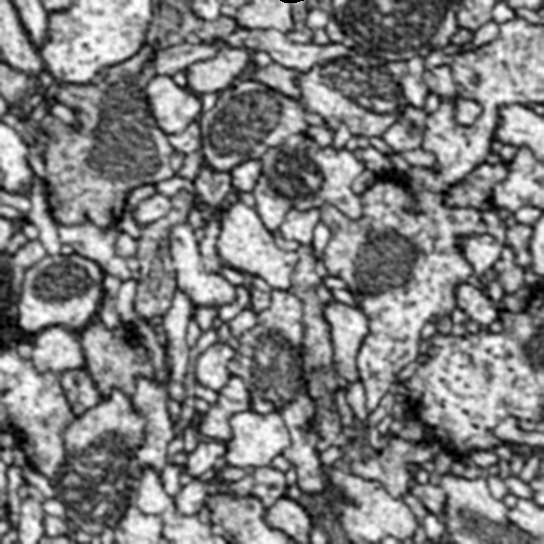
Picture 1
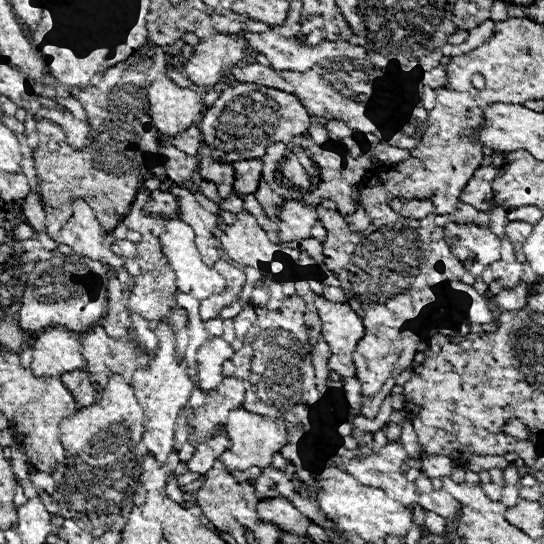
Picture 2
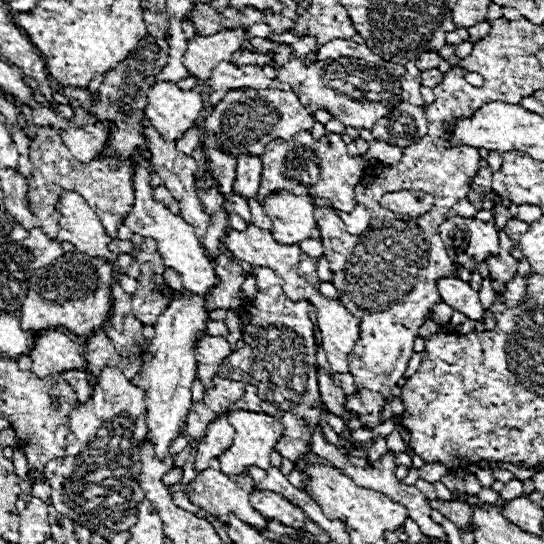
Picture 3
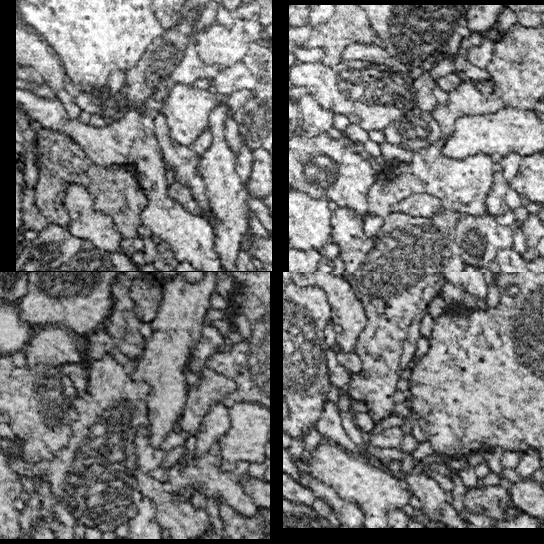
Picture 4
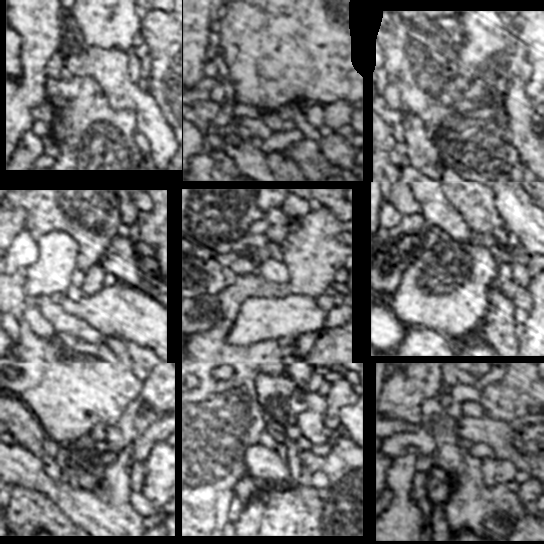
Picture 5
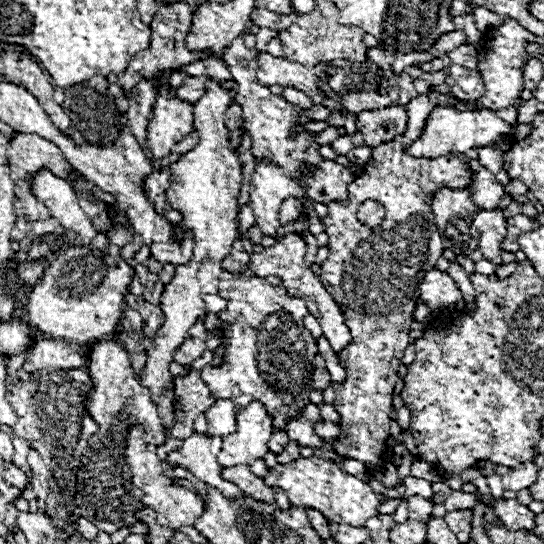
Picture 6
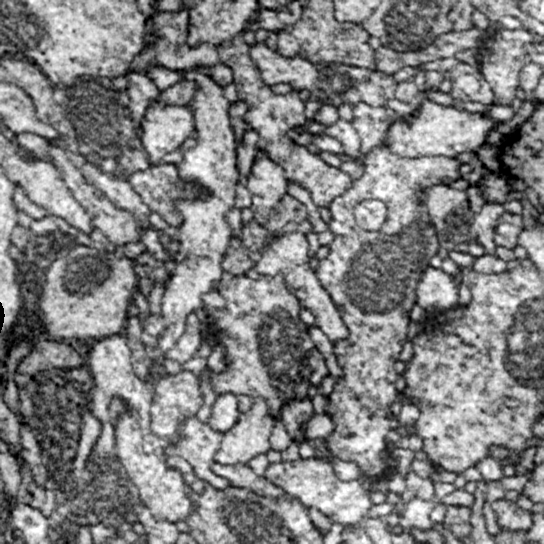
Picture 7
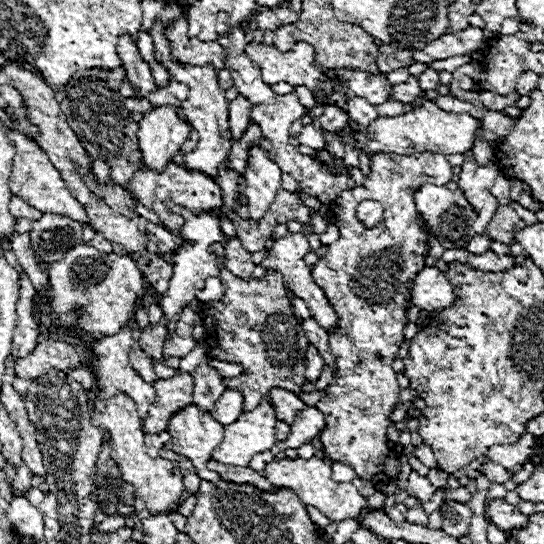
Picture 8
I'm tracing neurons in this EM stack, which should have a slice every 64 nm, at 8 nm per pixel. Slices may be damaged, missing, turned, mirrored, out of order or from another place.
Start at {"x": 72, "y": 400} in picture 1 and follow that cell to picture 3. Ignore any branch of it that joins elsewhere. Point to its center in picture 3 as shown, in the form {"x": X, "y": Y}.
{"x": 80, "y": 380}

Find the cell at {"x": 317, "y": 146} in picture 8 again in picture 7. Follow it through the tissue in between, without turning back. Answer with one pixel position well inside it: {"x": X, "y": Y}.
{"x": 330, "y": 145}

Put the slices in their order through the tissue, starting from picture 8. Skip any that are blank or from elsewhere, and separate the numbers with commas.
8, 7, 6, 5, 4, 3, 2, 1

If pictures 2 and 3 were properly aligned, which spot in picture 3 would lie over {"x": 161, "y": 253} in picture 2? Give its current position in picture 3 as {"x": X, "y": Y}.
{"x": 161, "y": 253}

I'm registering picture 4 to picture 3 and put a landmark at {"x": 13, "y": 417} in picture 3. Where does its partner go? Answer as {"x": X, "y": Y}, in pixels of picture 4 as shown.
{"x": 10, "y": 411}

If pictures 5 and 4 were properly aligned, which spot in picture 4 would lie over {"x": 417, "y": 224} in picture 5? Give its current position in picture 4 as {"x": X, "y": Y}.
{"x": 62, "y": 231}

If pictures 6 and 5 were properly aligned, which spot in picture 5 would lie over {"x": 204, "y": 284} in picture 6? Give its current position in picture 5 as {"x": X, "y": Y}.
{"x": 28, "y": 91}

